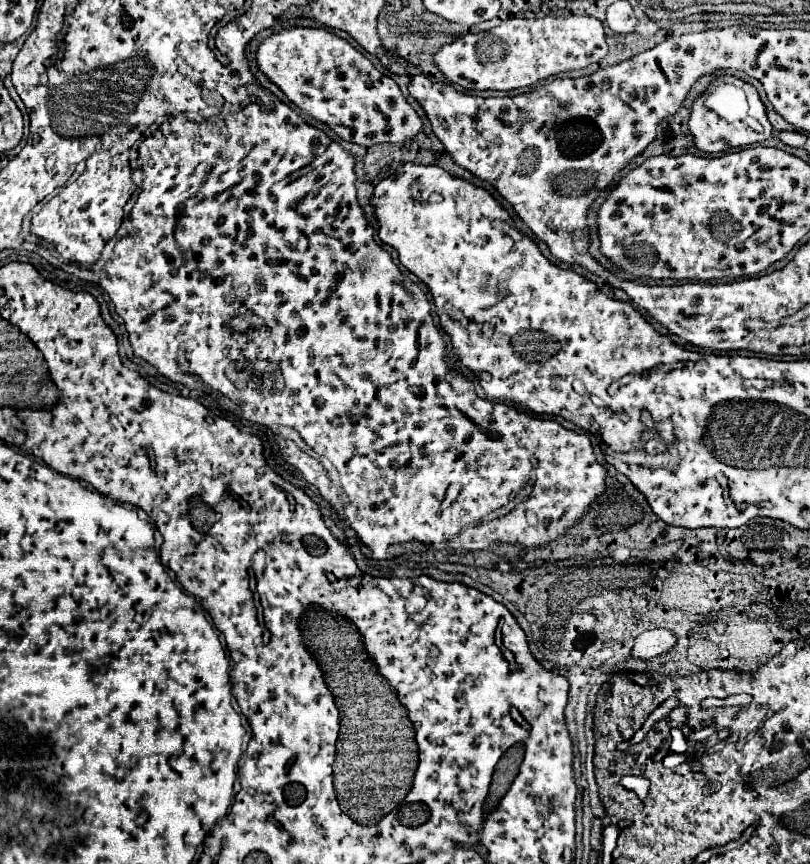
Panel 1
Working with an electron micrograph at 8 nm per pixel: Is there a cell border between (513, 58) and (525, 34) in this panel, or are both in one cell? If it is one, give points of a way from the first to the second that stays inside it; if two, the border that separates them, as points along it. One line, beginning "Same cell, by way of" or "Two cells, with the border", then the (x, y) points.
Same cell, by way of (518, 61)

